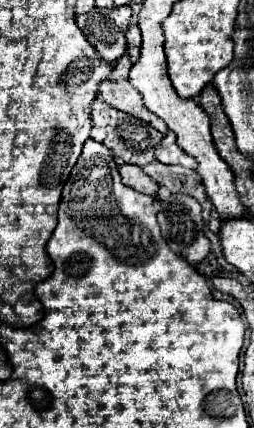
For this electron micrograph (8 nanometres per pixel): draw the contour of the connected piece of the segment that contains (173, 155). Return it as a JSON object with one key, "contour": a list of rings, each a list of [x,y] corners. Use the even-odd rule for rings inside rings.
{"contour":[[[168,132],[164,138],[162,138],[162,142],[156,146],[156,158],[162,162],[162,164],[178,164],[178,166],[186,166],[186,168],[192,168],[192,170],[196,170],[196,166],[198,166],[198,162],[192,158],[192,156],[188,156],[178,144],[176,144],[176,136],[174,136],[174,132]]]}

